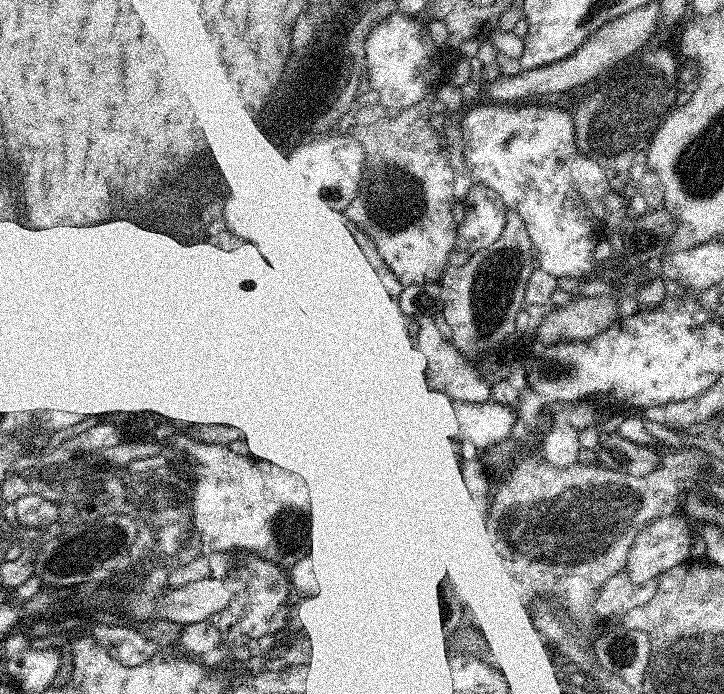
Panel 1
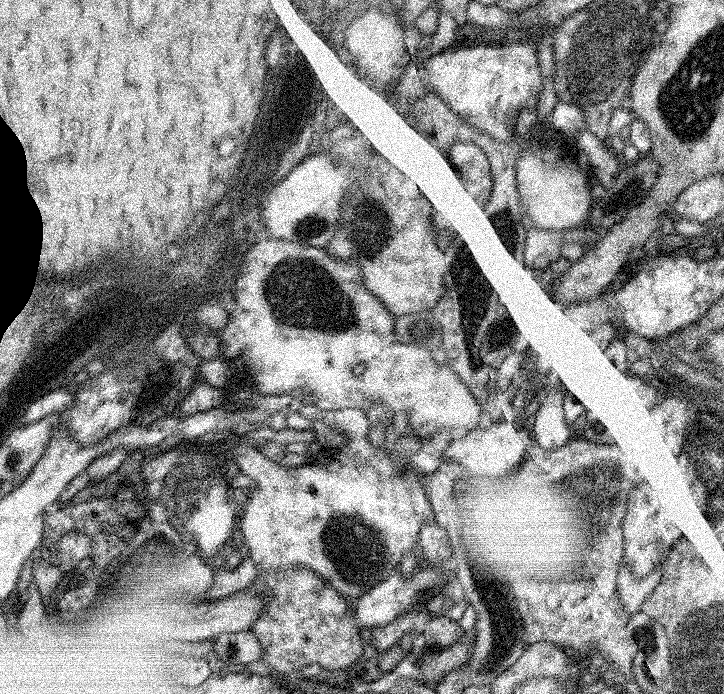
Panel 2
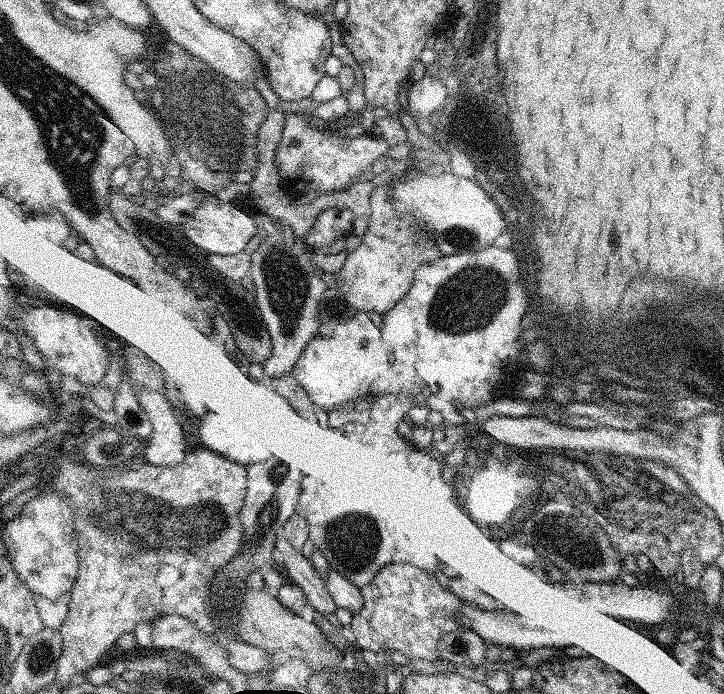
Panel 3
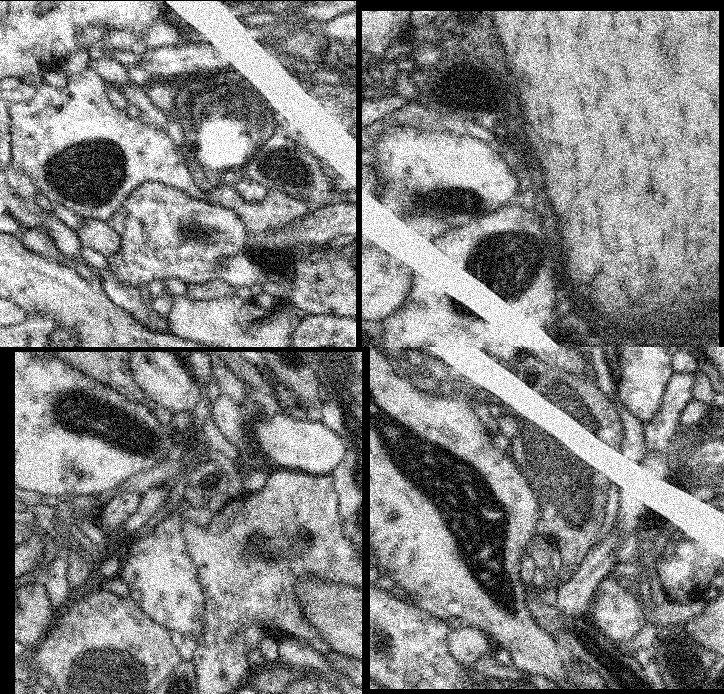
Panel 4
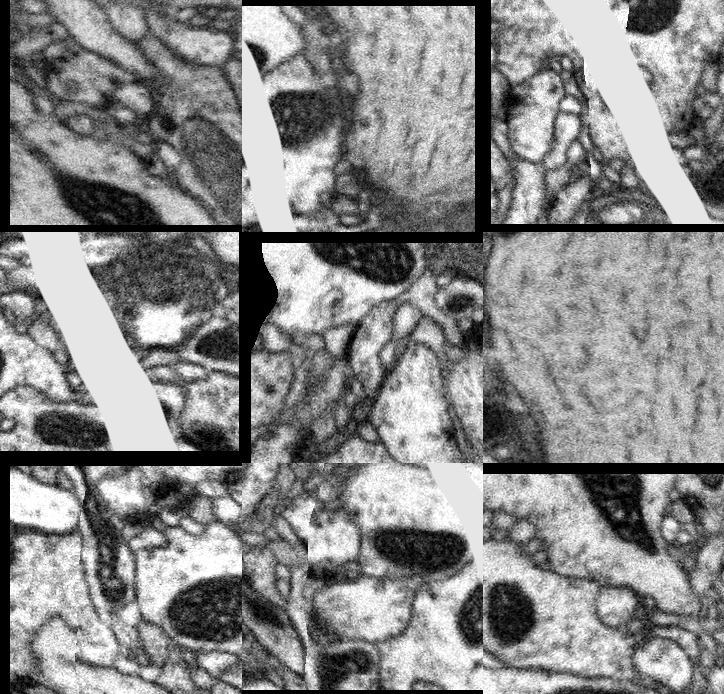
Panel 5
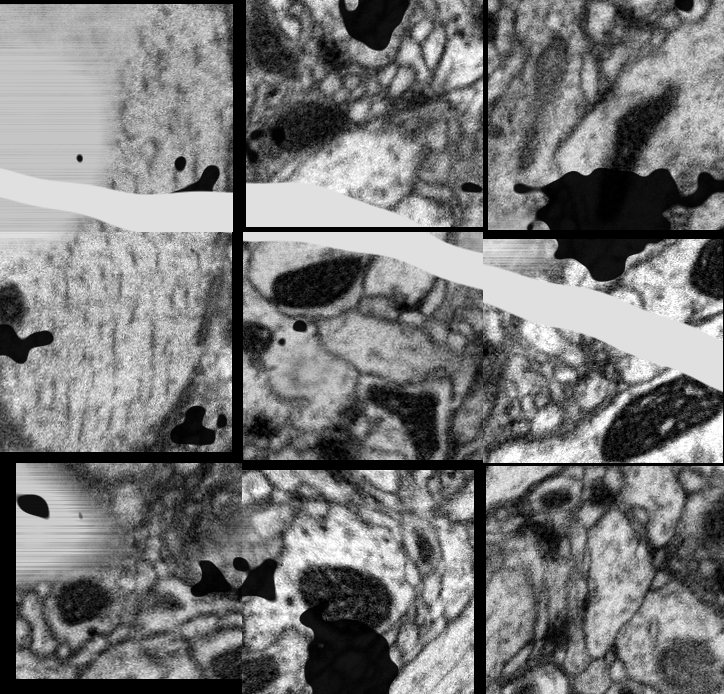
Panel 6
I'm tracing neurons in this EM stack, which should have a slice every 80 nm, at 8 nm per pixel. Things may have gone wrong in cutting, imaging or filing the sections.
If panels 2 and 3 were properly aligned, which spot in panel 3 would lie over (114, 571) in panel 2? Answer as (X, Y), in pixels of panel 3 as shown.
(615, 550)

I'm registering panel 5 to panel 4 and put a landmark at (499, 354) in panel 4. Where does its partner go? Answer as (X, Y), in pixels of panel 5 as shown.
(130, 103)

